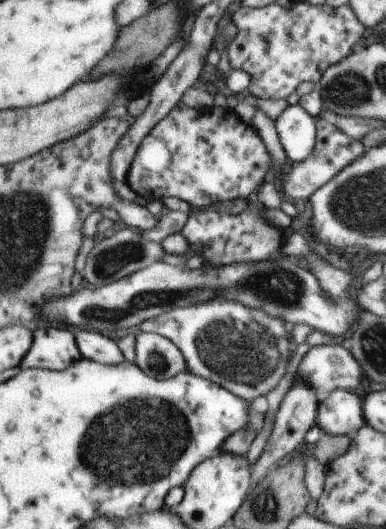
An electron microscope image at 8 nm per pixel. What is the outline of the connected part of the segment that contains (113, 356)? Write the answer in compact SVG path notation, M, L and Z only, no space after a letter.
M74 330L74 333L81 359L95 361L105 366L116 365L124 360L116 342L99 332Z

